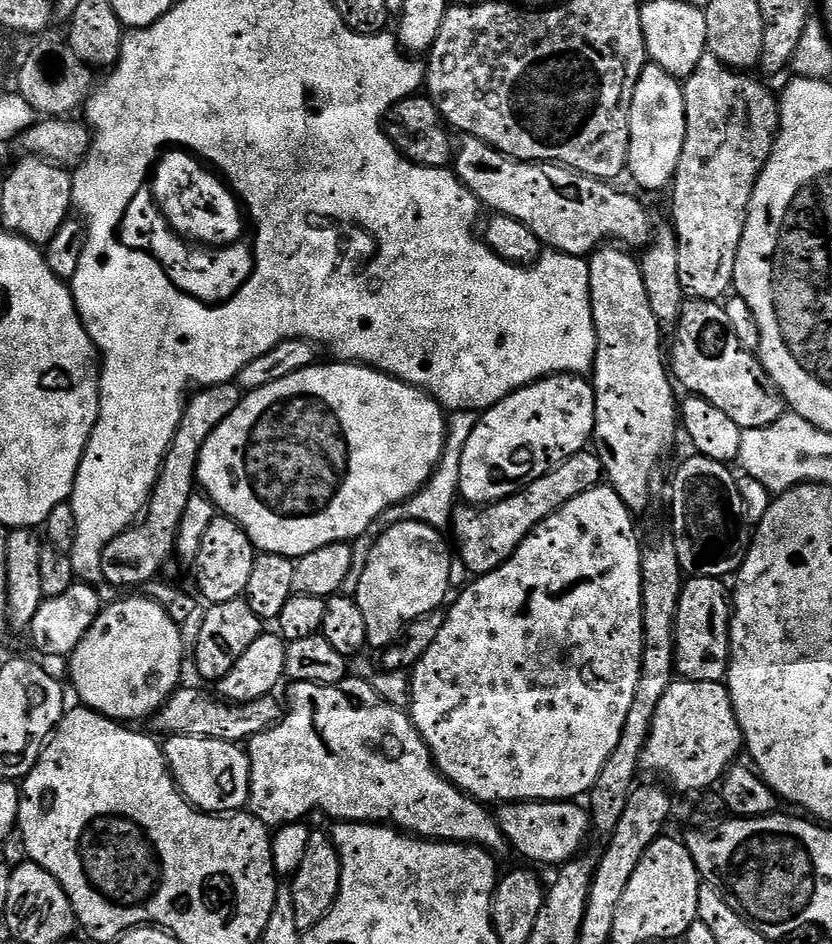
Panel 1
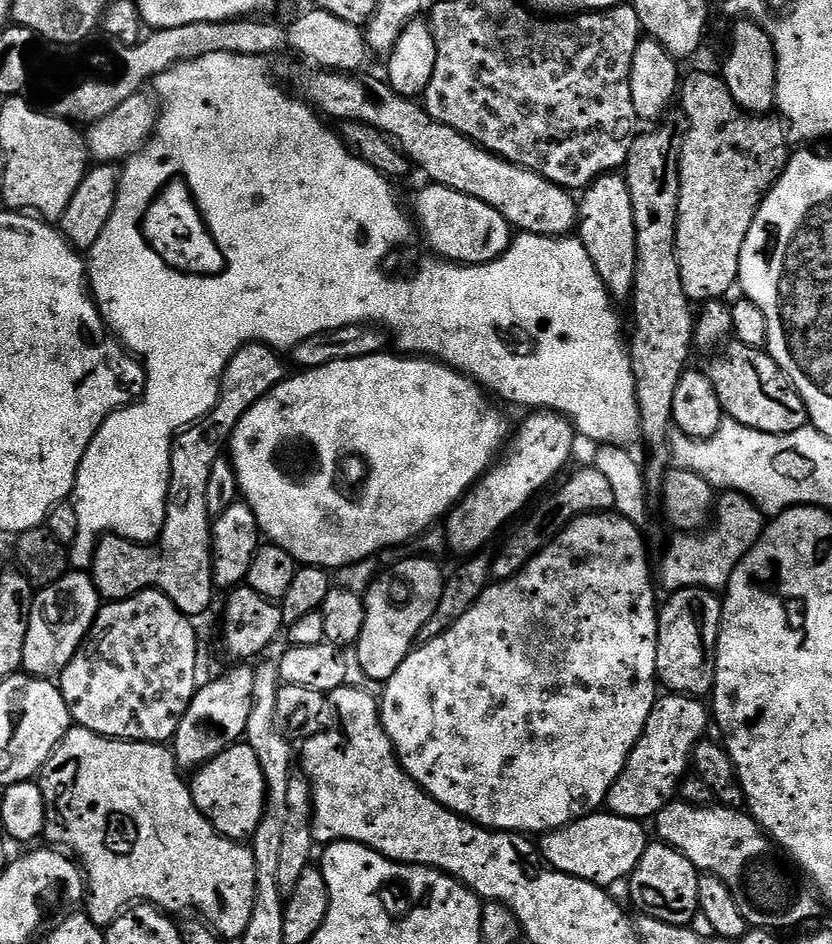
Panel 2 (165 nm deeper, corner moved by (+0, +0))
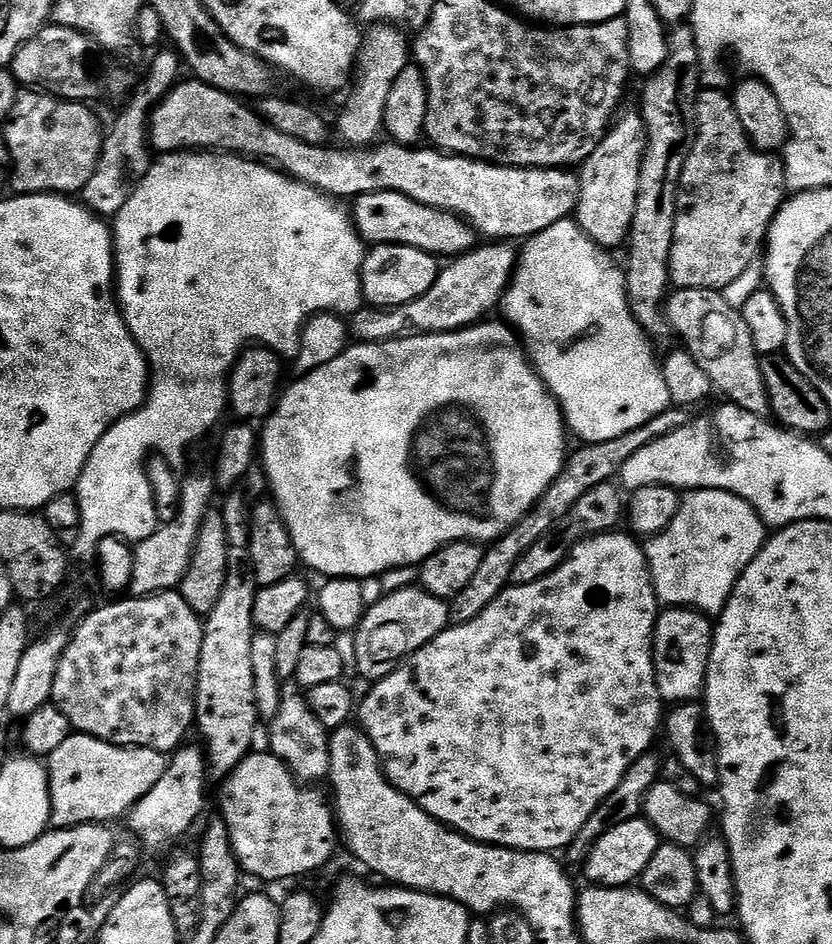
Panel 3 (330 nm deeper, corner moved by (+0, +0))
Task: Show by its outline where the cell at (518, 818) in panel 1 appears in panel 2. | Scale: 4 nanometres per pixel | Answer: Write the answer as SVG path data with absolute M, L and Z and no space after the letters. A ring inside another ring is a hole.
M597 810L572 824L543 833L539 837L538 847L544 861L554 870L608 890L611 889L611 884L616 884L619 880L627 881L638 866L650 843L644 827L639 820L615 816L607 810Z

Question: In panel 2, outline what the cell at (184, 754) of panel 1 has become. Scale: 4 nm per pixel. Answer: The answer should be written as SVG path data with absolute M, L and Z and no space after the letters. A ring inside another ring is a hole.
M237 742L202 767L195 769L191 777L192 797L198 810L228 840L247 841L258 830L258 822L264 813L264 779L262 766L258 766L258 754L246 742Z

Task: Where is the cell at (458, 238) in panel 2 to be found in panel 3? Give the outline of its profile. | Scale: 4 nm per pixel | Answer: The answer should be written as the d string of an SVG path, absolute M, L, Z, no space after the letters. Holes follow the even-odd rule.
M375 192L355 197L353 204L356 205L350 208L352 222L365 245L405 244L431 252L437 258L455 258L477 247L478 233L461 216L422 206L414 198L406 198L406 194Z

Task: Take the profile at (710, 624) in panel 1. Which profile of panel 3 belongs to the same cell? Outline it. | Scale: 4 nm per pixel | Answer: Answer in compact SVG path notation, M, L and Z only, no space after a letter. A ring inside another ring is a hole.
M665 607L657 615L656 629L652 635L652 661L658 694L665 705L691 704L703 697L713 631L713 621L694 608Z

